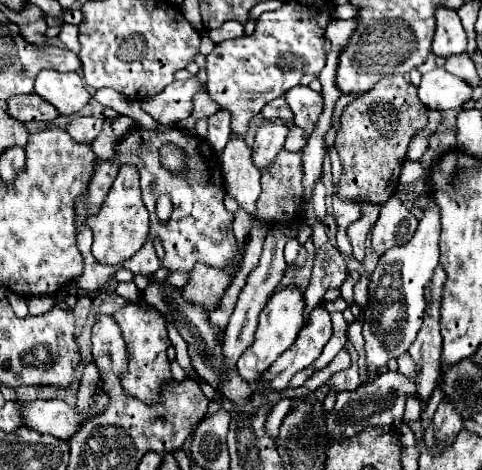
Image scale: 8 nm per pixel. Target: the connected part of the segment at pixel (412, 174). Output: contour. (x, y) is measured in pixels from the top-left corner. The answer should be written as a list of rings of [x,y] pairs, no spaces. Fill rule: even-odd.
[[[412,160],[412,162],[404,162],[404,170],[400,174],[402,182],[412,182],[416,178],[420,178],[420,174],[424,174],[424,166],[420,160]]]

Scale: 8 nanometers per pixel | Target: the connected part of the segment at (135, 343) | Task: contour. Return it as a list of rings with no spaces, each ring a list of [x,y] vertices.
[[[126,304],[114,312],[114,320],[120,324],[126,348],[130,352],[128,372],[122,376],[122,388],[128,394],[132,394],[148,404],[158,402],[160,384],[164,380],[172,378],[168,356],[166,356],[166,348],[170,346],[170,340],[168,340],[168,330],[166,330],[164,318],[160,314],[156,314],[156,310],[152,310],[152,306]]]

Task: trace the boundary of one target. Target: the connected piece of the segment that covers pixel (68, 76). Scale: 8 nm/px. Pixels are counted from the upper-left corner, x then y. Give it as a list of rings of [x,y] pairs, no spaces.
[[[42,70],[36,78],[36,94],[42,96],[46,102],[50,102],[52,106],[56,106],[56,110],[62,114],[62,116],[70,116],[70,114],[76,114],[80,112],[88,102],[90,102],[90,92],[84,84],[84,80],[76,74],[76,72],[56,72],[56,70]]]

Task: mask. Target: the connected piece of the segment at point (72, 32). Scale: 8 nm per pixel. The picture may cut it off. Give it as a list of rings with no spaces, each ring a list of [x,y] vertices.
[[[64,24],[62,26],[62,32],[60,32],[60,40],[62,44],[72,50],[74,54],[80,52],[80,42],[78,42],[78,26],[72,26],[72,24]]]

